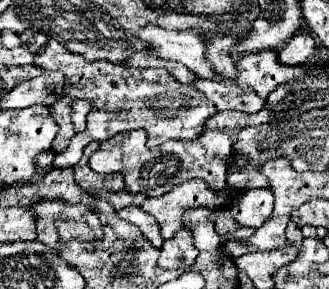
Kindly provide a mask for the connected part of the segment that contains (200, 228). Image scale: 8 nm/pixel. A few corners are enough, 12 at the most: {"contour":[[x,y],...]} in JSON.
{"contour":[[208,208],[184,214],[198,250],[220,250],[224,240],[216,234]]}

